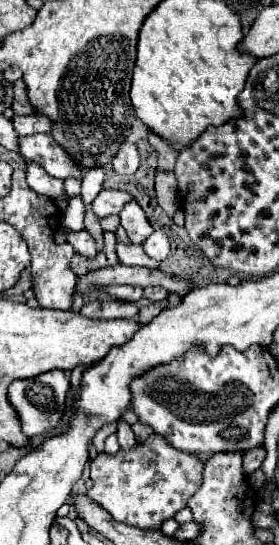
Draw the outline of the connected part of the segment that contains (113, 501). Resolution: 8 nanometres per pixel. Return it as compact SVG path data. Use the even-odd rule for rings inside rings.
M150 435L134 451L118 451L116 455L100 453L90 465L94 487L88 491L88 497L100 503L116 521L138 529L160 529L162 521L172 519L176 511L186 507L186 499L202 483L202 461L192 453L174 451L158 435Z

